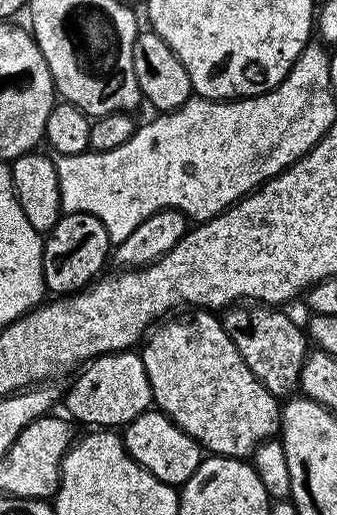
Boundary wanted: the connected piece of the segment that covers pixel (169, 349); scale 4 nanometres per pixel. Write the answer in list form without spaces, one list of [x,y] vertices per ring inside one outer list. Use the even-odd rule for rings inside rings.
[[[211,310],[185,311],[188,311],[185,315],[173,314],[157,322],[147,332],[142,354],[150,377],[153,400],[158,401],[159,406],[167,414],[178,416],[179,422],[193,435],[199,437],[203,446],[212,453],[227,452],[228,443],[259,445],[264,440],[273,438],[282,427],[281,400],[276,400],[272,396],[271,389],[248,368],[248,363],[240,356],[235,341],[228,336],[227,329],[212,316],[215,314]]]

